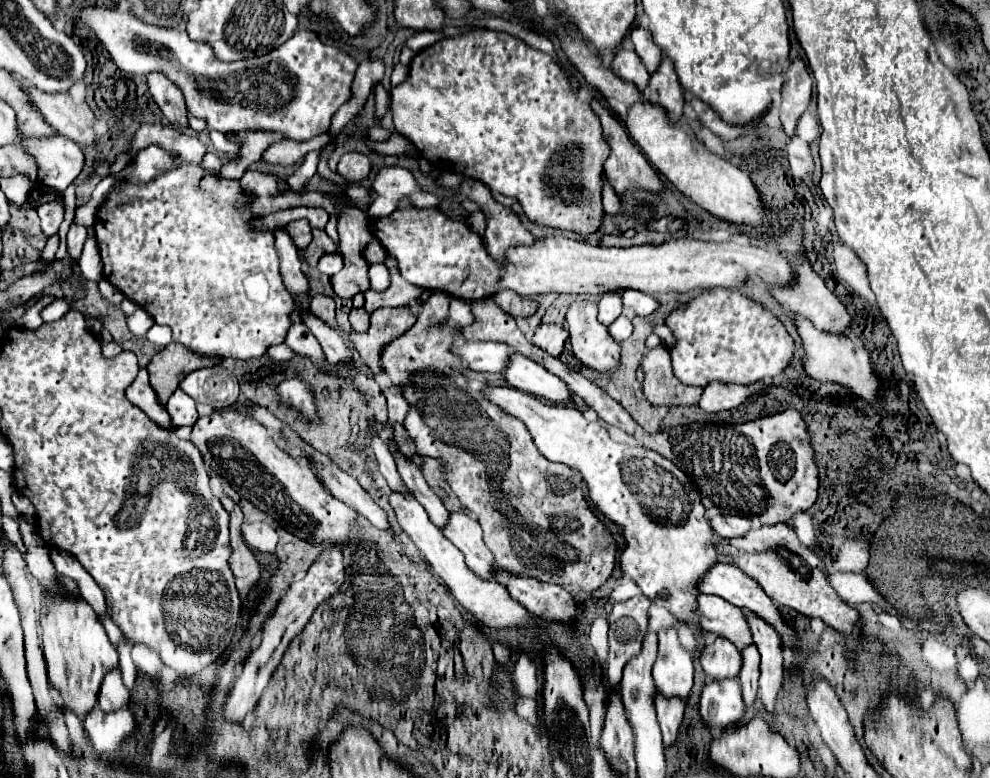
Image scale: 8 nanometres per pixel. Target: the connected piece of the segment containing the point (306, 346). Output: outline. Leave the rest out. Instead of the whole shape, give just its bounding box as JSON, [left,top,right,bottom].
[285,322,329,374]

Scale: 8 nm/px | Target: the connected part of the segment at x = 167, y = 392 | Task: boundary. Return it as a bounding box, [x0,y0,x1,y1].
[147,342,221,404]

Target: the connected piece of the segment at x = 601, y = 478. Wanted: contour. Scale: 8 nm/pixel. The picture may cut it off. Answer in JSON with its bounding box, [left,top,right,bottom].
[483,386,717,620]

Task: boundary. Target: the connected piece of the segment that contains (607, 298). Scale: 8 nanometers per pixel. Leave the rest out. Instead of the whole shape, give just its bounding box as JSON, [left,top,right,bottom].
[599,292,623,326]

